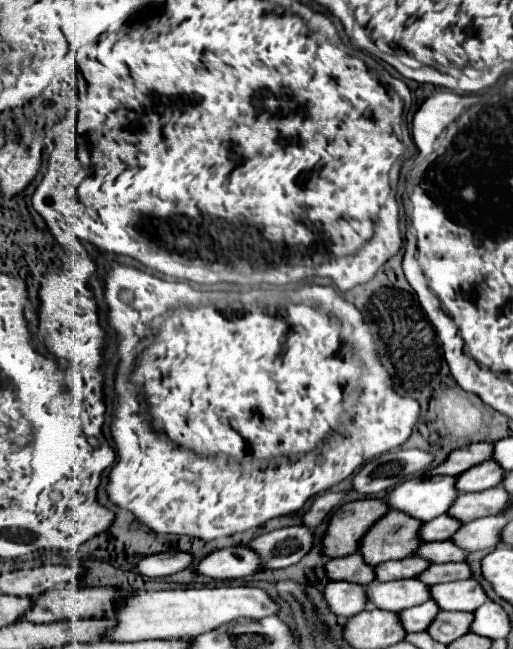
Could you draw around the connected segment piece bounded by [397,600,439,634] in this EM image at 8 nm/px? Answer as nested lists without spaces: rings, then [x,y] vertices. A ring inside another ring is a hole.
[[[427,600],[427,604],[419,604],[413,608],[405,608],[405,612],[399,612],[399,620],[405,628],[405,632],[425,632],[429,622],[437,616],[439,608],[433,600]]]

